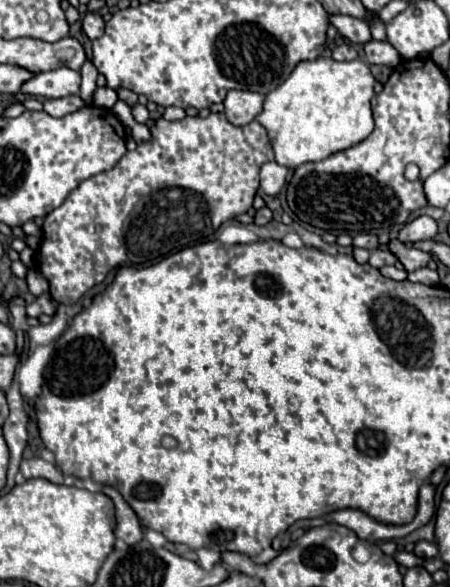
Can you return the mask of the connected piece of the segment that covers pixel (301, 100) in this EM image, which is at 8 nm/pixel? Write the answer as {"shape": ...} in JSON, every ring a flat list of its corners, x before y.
{"shape":[[320,57,316,61,298,63,292,75,266,95,264,109,256,117,256,121,262,123,264,129,268,131,272,149,276,153,276,163,288,169,296,169,302,163,322,161,332,153,344,151,364,141,374,129,374,119,370,109,370,101,374,97,374,83,376,79,372,77,370,67,362,59,340,63,340,61,334,61,332,57]]}

